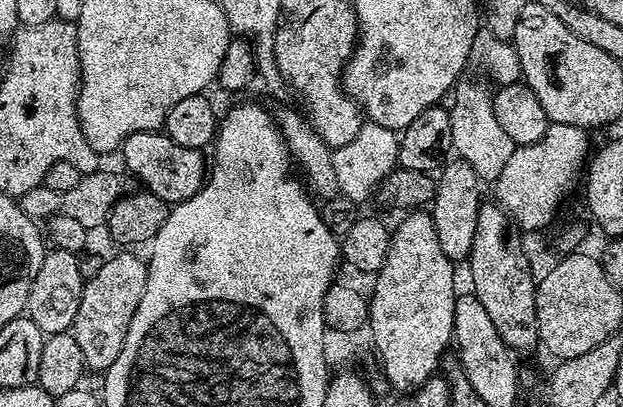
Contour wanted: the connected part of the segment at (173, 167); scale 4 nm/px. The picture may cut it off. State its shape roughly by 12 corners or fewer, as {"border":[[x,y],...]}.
{"border":[[139,131],[119,157],[169,206],[205,185],[207,157],[163,131]]}

